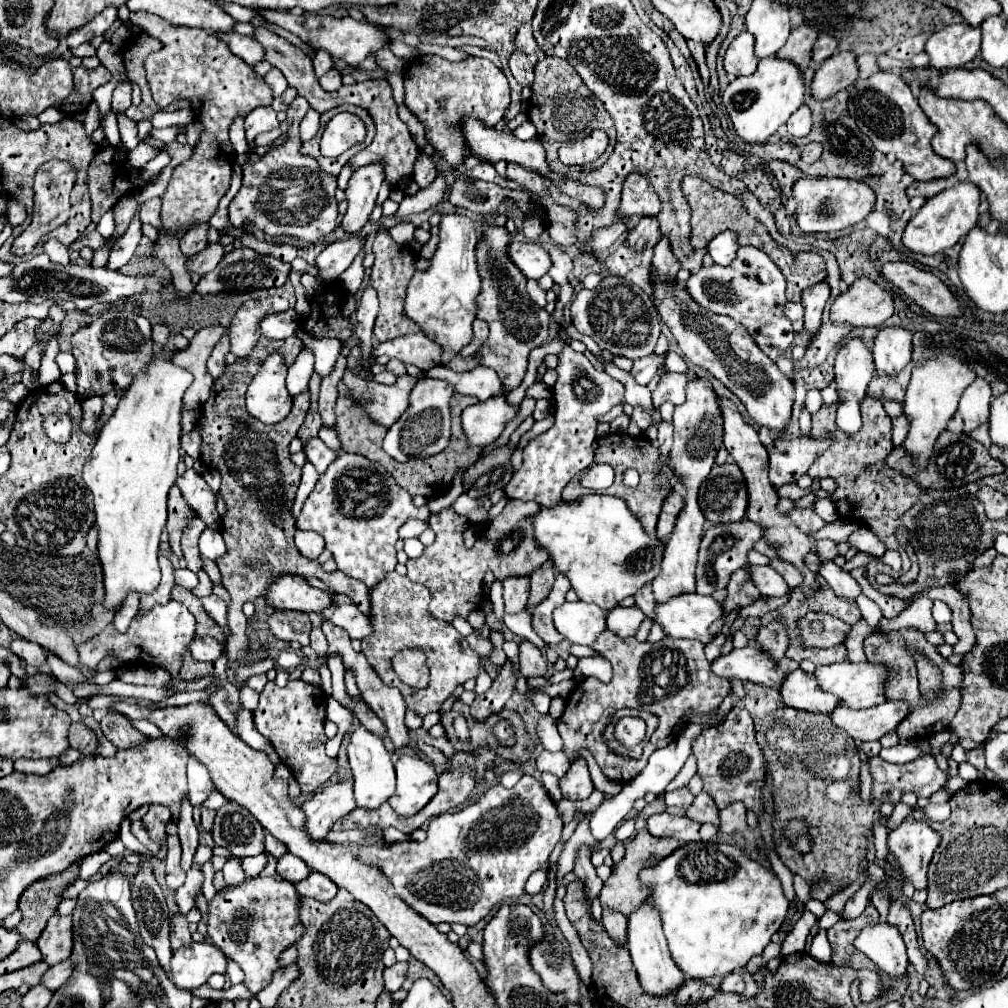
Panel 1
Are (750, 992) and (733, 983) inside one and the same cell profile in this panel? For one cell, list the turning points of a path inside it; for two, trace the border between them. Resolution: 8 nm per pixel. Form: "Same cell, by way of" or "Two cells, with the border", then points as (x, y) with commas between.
Two cells, with the border (735, 971), (738, 974), (740, 974), (740, 976), (742, 976), (745, 982), (746, 988), (743, 993)

